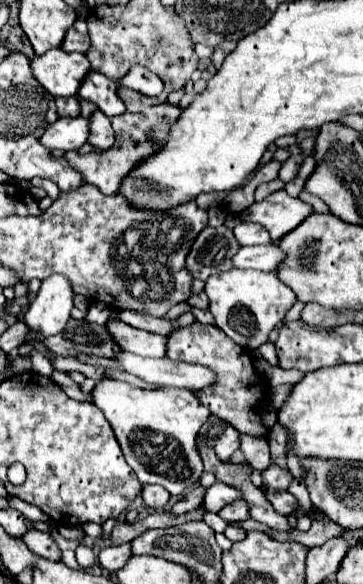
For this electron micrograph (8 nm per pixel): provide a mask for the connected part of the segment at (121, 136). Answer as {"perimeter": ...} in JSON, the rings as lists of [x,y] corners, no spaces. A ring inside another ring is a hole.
{"perimeter":[[[162,103],[156,107],[150,107],[150,111],[144,113],[122,113],[118,117],[111,118],[112,128],[116,129],[116,141],[110,149],[98,153],[80,153],[80,151],[68,151],[64,155],[64,159],[68,161],[68,165],[78,171],[86,183],[96,185],[102,193],[106,195],[114,195],[118,193],[118,183],[122,181],[122,175],[126,171],[130,171],[130,167],[134,167],[134,163],[138,163],[138,159],[146,159],[146,155],[150,155],[150,151],[154,151],[154,147],[162,145],[162,139],[166,139],[166,131],[168,127],[172,127],[174,119],[178,119],[180,109],[178,105],[170,105],[170,103]]]}

